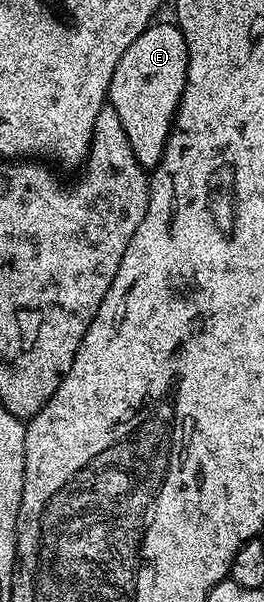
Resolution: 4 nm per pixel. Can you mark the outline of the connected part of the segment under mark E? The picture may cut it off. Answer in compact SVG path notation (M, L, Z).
M152 22L145 28L141 37L125 49L125 57L117 61L117 69L113 69L113 81L107 90L109 105L121 117L121 125L125 125L125 133L129 137L129 143L133 145L133 151L144 169L154 169L163 159L163 150L167 145L167 138L171 135L171 129L175 126L175 115L179 112L179 102L183 97L183 90L187 85L187 66L189 65L189 53L185 45L185 37L181 29L174 22Z

